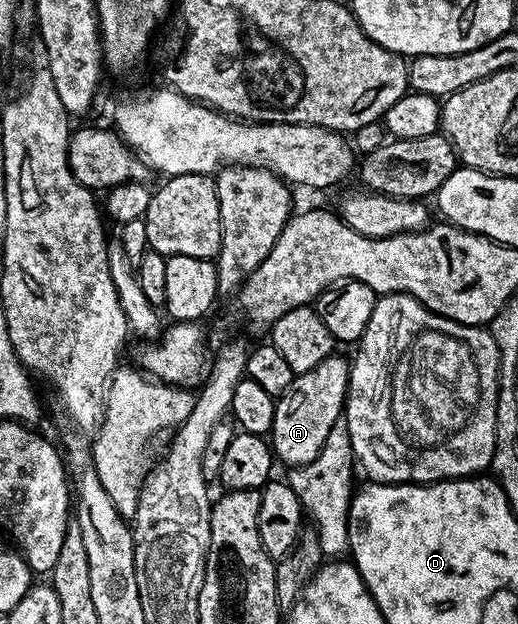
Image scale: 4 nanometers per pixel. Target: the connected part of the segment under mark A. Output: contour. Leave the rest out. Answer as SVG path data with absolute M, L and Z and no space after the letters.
M331 355L324 359L324 363L316 363L312 371L304 371L297 374L294 381L284 390L282 396L277 398L274 403L274 422L270 428L268 437L272 442L272 452L279 462L282 461L286 467L297 467L312 463L316 455L324 447L332 427L343 416L346 403L346 390L350 388L350 366L351 362L346 361L339 355Z

